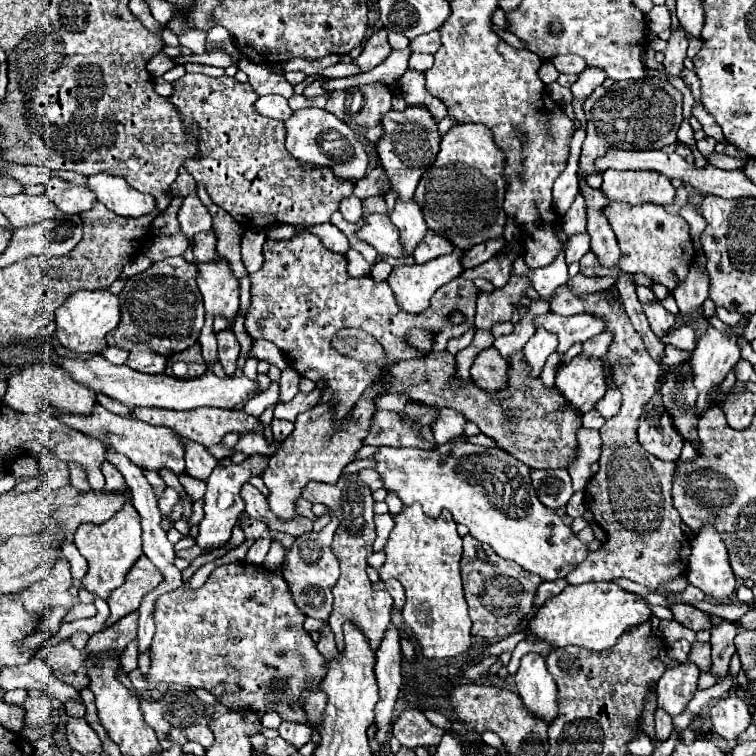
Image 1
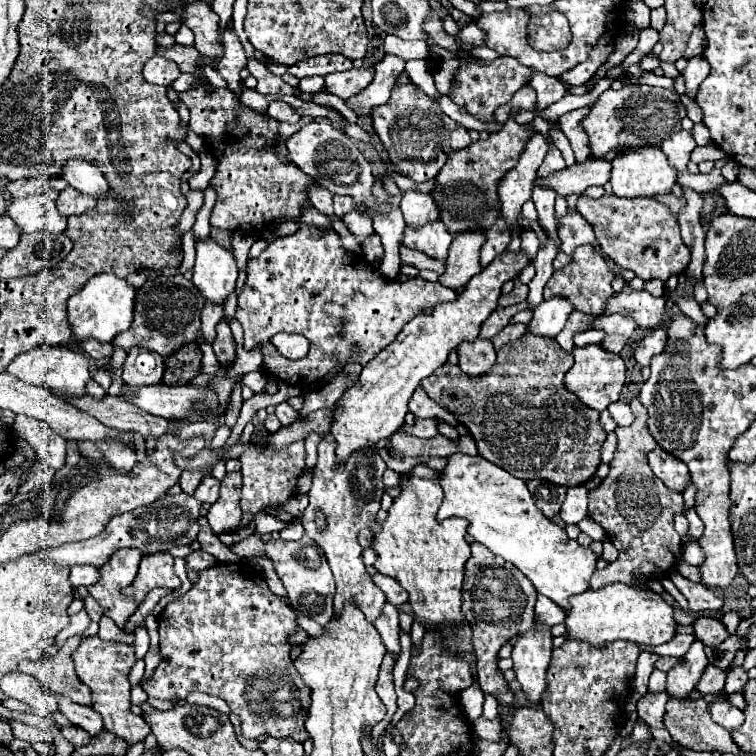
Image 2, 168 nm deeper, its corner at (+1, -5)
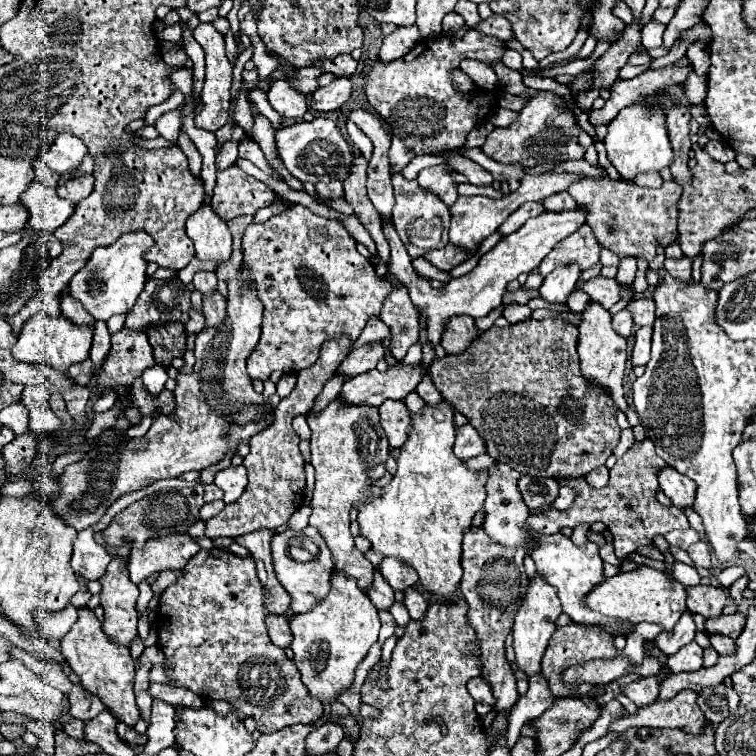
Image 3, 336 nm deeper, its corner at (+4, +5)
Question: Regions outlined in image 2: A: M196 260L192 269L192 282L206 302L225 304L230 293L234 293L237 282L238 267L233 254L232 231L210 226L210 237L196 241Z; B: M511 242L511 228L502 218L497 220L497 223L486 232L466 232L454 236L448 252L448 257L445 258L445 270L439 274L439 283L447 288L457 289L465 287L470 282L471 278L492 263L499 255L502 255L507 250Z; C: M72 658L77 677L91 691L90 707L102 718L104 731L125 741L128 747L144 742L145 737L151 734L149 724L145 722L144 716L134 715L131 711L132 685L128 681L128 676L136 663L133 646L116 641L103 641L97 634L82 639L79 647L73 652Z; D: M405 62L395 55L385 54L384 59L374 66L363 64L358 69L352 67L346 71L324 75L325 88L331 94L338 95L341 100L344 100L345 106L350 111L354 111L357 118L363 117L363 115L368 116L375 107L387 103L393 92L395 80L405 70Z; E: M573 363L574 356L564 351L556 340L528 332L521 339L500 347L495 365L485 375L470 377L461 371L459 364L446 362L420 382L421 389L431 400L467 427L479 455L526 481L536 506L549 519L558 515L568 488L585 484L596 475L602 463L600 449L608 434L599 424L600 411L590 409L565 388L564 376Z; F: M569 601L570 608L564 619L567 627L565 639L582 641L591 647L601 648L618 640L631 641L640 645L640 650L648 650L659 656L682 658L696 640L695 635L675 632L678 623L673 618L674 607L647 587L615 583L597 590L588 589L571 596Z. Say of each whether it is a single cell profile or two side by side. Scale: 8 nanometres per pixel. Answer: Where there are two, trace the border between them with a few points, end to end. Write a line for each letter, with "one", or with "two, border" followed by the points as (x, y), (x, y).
A: two, border (210, 237), (221, 245), (232, 253)
B: two, border (485, 233), (485, 239), (479, 249), (479, 264), (482, 267)
C: one
D: two, border (375, 65), (374, 75), (370, 82), (357, 93), (344, 100)
E: two, border (526, 481), (531, 478), (542, 478), (563, 484), (567, 488)
F: two, border (675, 632), (668, 641), (656, 645), (642, 644), (640, 646)

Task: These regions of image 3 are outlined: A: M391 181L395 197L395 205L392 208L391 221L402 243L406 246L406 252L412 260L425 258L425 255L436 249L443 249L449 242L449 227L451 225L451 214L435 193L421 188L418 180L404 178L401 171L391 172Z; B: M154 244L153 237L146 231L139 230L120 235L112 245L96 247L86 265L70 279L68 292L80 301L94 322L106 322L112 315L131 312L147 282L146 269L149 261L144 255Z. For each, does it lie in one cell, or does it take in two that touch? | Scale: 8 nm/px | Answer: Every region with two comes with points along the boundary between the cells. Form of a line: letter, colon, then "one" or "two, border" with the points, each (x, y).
A: one
B: one

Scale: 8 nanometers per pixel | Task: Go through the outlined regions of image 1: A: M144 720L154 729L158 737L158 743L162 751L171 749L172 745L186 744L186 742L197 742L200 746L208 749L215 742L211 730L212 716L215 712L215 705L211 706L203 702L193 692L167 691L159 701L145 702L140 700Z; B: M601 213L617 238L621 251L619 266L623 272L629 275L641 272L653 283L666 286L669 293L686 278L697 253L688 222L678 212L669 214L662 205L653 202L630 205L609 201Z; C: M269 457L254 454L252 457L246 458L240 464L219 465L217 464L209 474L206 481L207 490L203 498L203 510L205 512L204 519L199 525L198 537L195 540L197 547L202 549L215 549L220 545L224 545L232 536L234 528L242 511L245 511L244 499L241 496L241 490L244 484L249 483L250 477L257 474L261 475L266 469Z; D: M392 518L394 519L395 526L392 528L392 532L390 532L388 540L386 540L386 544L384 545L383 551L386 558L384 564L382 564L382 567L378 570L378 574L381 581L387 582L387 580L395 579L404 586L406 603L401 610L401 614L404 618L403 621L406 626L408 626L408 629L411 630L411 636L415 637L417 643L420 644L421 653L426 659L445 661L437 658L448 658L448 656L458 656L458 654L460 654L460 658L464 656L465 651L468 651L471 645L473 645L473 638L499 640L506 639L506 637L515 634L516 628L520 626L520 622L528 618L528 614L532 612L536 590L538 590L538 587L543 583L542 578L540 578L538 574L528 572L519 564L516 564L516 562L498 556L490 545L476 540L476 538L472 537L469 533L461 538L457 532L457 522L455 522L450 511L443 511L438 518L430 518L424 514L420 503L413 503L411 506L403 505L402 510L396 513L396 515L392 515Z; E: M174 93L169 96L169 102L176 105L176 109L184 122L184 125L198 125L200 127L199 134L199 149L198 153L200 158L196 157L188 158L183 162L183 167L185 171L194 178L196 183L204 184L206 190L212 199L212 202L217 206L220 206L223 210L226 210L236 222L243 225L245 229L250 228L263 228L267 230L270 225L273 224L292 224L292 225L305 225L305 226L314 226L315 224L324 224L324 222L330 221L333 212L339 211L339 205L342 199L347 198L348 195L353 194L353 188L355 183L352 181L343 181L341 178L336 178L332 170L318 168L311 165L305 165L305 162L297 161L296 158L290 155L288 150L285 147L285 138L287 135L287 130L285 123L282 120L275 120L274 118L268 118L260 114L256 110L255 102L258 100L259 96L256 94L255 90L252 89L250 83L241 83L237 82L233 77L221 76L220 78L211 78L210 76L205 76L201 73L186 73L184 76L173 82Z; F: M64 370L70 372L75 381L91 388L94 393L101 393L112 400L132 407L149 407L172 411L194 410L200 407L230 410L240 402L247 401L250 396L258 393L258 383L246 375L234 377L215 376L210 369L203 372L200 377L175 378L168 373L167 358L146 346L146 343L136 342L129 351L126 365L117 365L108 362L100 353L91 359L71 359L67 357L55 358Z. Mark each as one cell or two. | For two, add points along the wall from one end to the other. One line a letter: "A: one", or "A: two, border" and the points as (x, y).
A: one
B: one
C: one
D: two, border (463, 538), (459, 568), (468, 615), (472, 623), (470, 628), (472, 638)
E: one
F: two, border (126, 365), (146, 373), (167, 372)

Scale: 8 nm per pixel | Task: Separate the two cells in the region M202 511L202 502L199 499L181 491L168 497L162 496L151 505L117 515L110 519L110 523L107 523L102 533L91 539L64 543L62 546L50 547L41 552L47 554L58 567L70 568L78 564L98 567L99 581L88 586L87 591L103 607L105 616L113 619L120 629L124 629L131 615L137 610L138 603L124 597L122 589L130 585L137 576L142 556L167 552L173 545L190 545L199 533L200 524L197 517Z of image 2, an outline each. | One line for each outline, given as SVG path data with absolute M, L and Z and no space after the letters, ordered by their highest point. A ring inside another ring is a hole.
M181 491L181 493L168 497L162 496L151 505L117 515L110 519L110 523L107 523L102 533L91 537L91 539L64 543L62 546L50 547L41 552L47 554L47 557L54 561L55 565L65 568L78 564L102 567L103 563L108 561L115 554L115 551L121 548L136 548L142 555L167 552L173 545L190 545L191 542L196 540L200 530L197 517L200 516L202 511L202 502L199 499L195 499L190 493Z
M121 548L115 551L115 554L103 563L102 567L98 568L99 581L87 587L87 591L93 596L93 599L103 607L105 616L113 619L113 622L120 629L124 629L127 621L130 620L131 615L135 613L138 607L138 603L135 600L123 596L122 589L130 585L135 576L137 576L142 556L136 548Z

